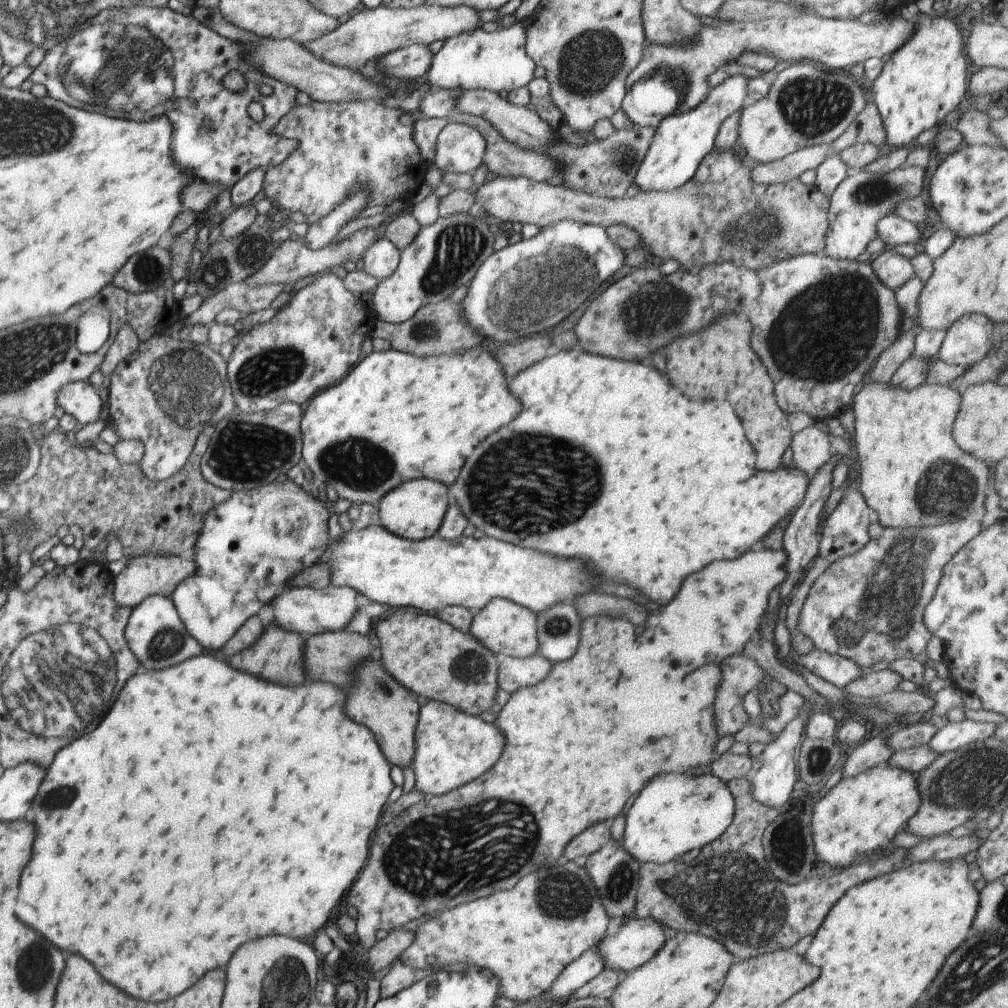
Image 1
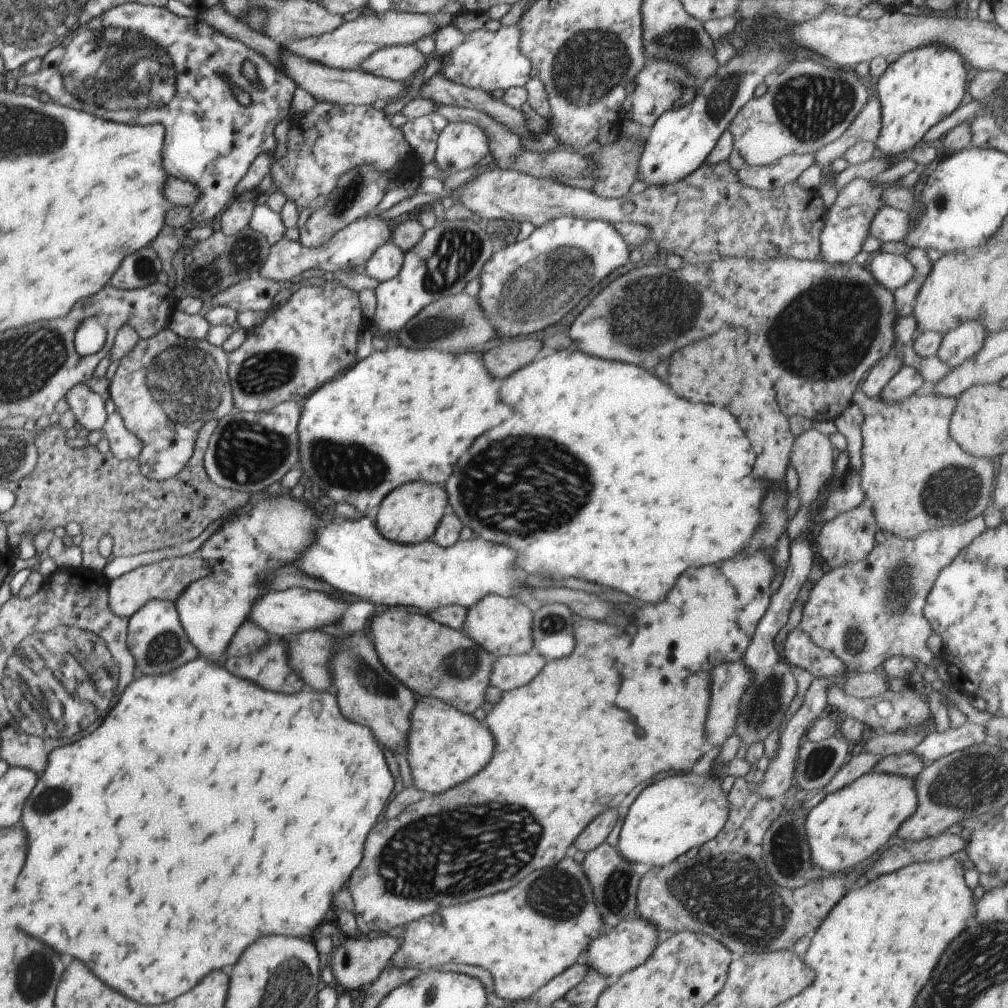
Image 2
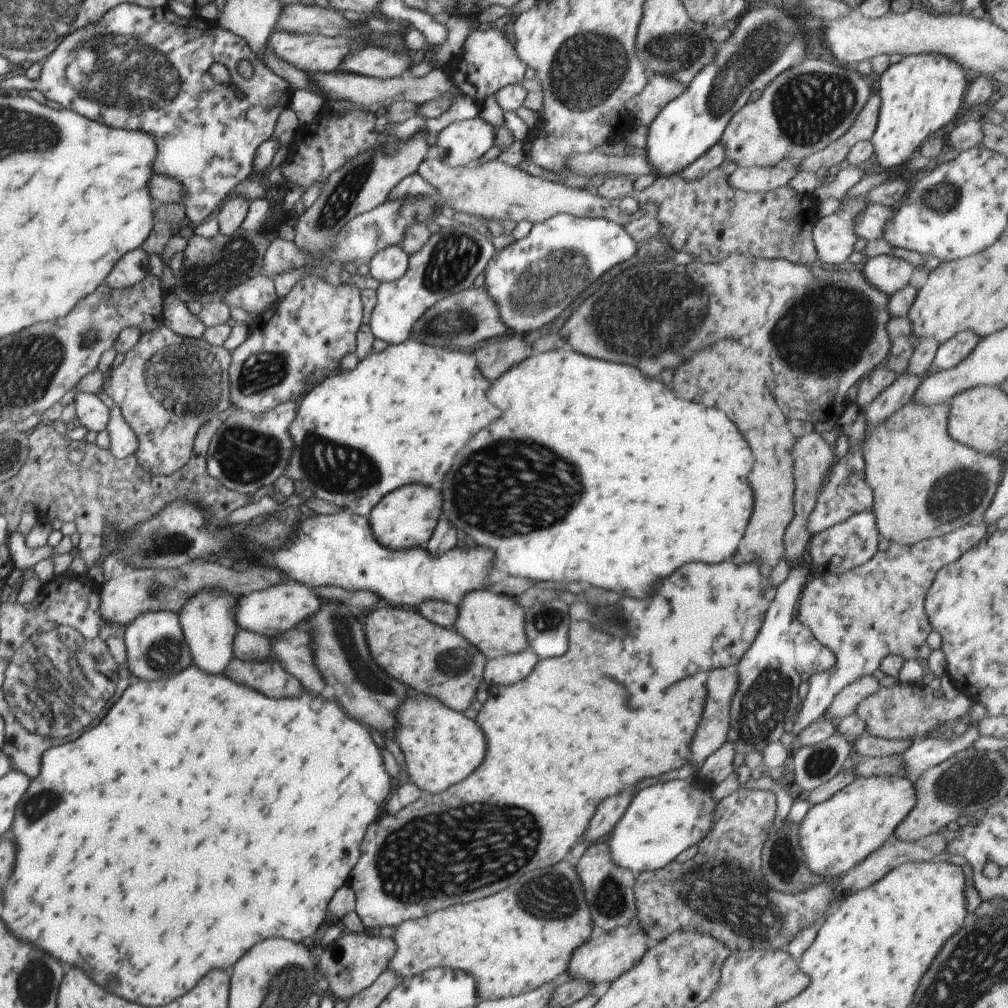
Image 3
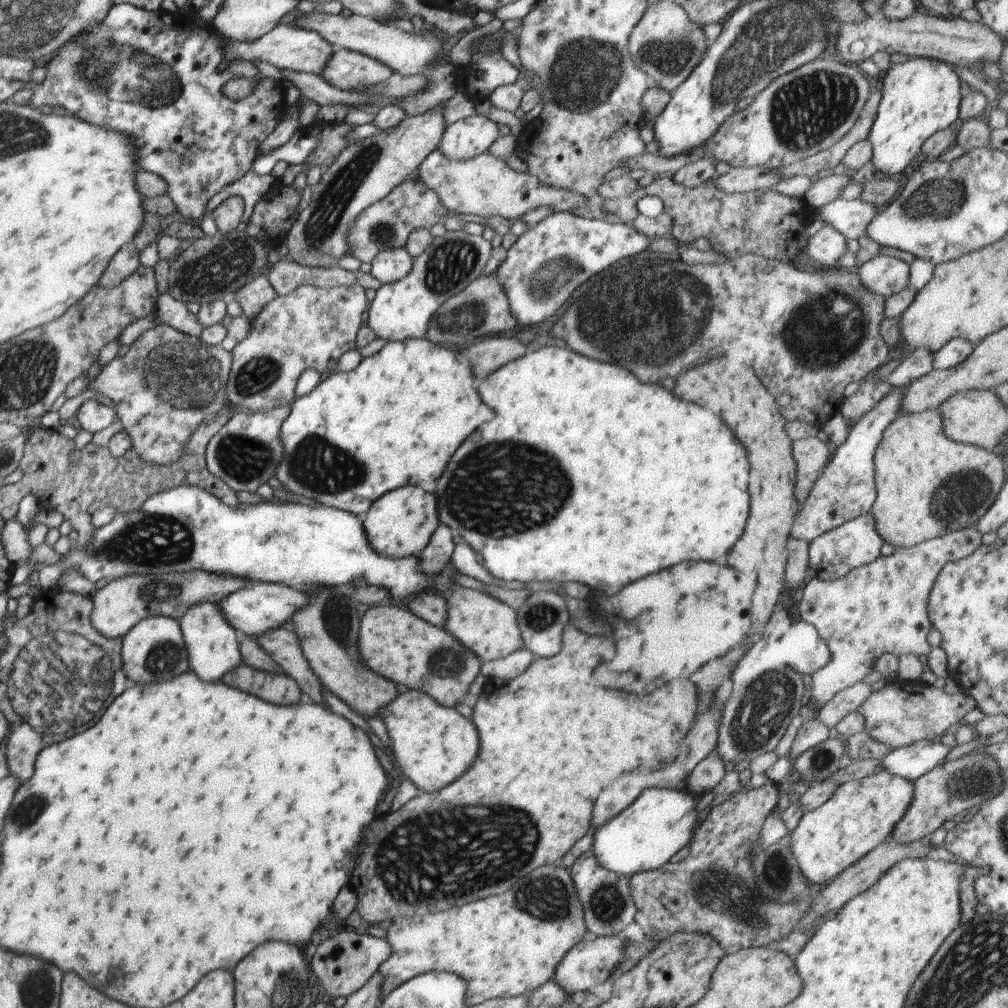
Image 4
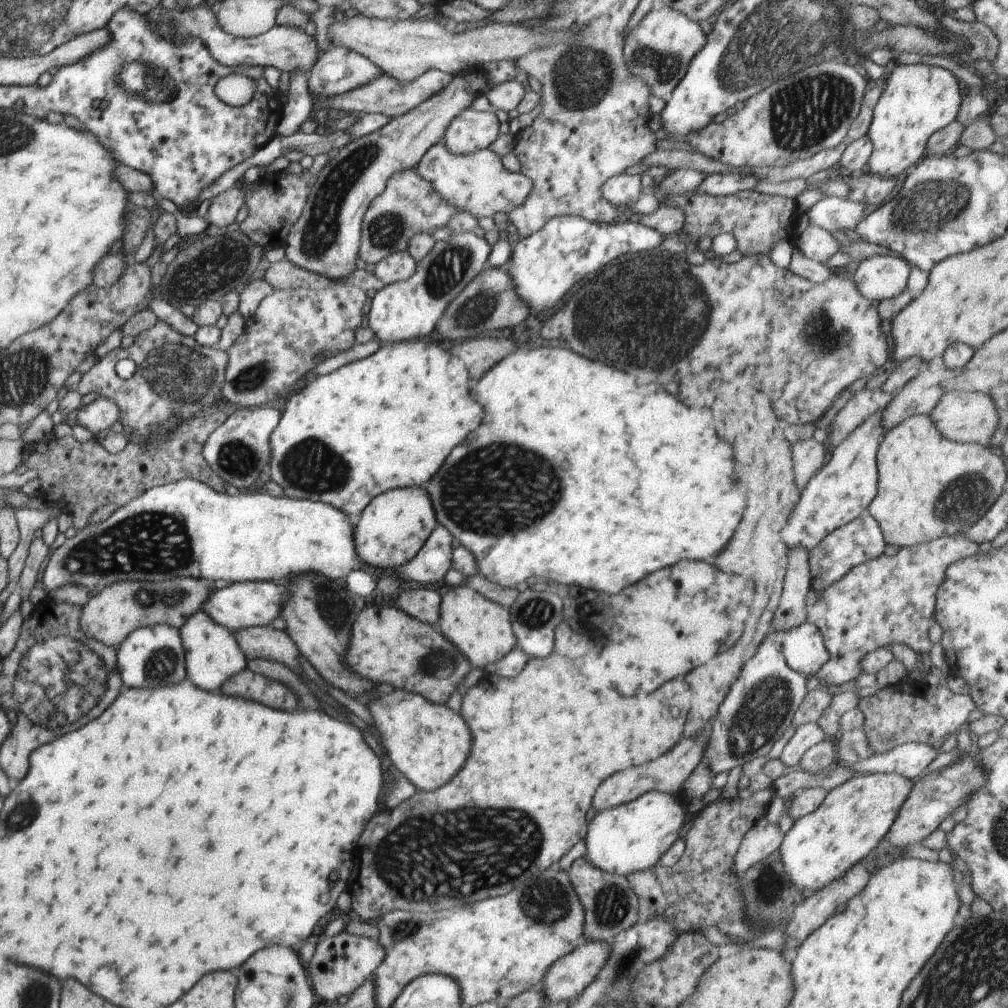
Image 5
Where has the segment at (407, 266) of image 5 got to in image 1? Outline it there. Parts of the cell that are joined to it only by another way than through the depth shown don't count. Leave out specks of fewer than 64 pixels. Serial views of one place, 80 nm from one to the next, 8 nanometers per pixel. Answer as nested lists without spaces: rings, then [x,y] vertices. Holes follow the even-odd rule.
[[[378,238],[363,254],[364,268],[371,277],[379,281],[391,275],[399,263],[401,250],[387,238]]]

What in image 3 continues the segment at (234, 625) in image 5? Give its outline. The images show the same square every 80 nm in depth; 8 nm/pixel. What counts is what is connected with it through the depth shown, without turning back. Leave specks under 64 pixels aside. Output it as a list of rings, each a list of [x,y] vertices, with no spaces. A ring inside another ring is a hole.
[[[288,581],[287,583],[254,591],[239,596],[237,602],[236,620],[240,629],[257,632],[269,638],[283,635],[295,628],[302,620],[308,621],[323,606],[322,598],[311,591],[311,587]]]

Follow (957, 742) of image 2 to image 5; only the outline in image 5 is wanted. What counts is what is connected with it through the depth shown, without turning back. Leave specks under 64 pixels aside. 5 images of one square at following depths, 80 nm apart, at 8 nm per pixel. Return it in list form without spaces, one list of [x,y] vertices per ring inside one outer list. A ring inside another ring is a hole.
[[[905,743],[888,751],[875,753],[866,760],[848,765],[854,774],[895,773],[913,782],[930,766],[938,752],[933,746],[920,743]]]

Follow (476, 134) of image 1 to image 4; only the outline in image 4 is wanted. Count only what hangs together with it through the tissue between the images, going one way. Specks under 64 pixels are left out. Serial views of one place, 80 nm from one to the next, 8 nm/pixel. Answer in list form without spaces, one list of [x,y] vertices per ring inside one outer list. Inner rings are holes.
[[[483,115],[446,125],[437,148],[450,160],[465,161],[480,156],[500,136],[498,124]]]

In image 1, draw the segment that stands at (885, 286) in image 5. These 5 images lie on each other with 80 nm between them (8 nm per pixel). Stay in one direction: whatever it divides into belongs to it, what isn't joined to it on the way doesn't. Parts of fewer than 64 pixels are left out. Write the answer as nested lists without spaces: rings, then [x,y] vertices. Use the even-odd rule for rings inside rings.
[[[890,249],[874,256],[871,265],[878,278],[893,291],[897,291],[915,275],[911,260]]]

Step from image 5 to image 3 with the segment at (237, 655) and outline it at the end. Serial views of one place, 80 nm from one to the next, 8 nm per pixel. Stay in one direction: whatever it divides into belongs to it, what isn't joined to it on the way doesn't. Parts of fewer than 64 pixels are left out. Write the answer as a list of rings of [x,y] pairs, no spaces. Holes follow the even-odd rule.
[[[216,587],[202,589],[191,596],[178,612],[180,626],[188,643],[193,663],[201,668],[201,671],[210,674],[224,673],[227,664],[234,658],[233,642],[240,629],[235,613],[239,596],[242,595],[235,595]]]

